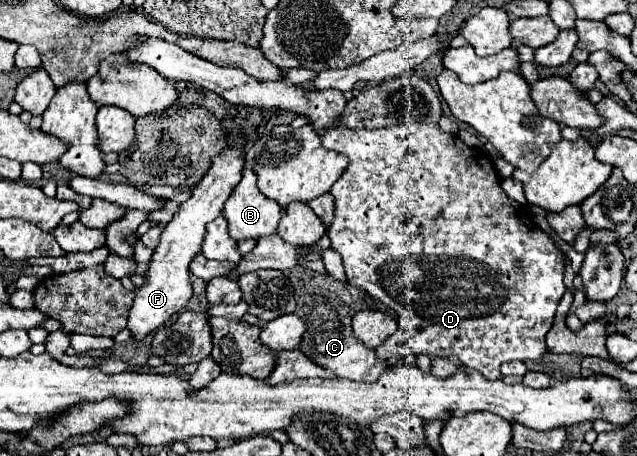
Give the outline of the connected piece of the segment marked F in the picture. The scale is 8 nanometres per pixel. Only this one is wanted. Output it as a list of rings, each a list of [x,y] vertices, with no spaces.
[[[239,134],[239,140],[235,144],[223,148],[211,160],[209,170],[203,174],[199,184],[191,190],[191,198],[179,206],[177,214],[163,228],[161,242],[151,256],[149,270],[145,274],[145,282],[141,286],[137,286],[137,290],[135,290],[135,300],[133,300],[133,306],[129,310],[129,318],[127,318],[127,328],[129,328],[131,338],[135,342],[145,340],[151,332],[159,330],[165,322],[171,320],[171,316],[175,312],[185,308],[187,300],[191,298],[189,264],[201,252],[207,222],[215,220],[221,214],[223,204],[227,202],[233,188],[241,180],[241,170],[245,164],[245,158],[243,158],[245,142],[247,142],[245,134]]]

